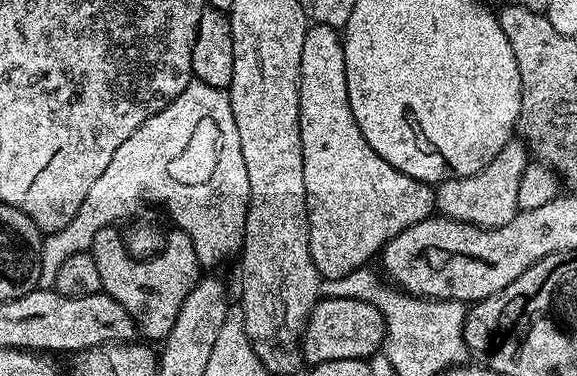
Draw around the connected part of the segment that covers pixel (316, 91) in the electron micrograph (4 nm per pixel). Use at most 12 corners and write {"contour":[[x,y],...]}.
{"contour":[[344,40],[302,41],[310,253],[361,270],[433,218],[436,193],[382,161],[346,93]]}

